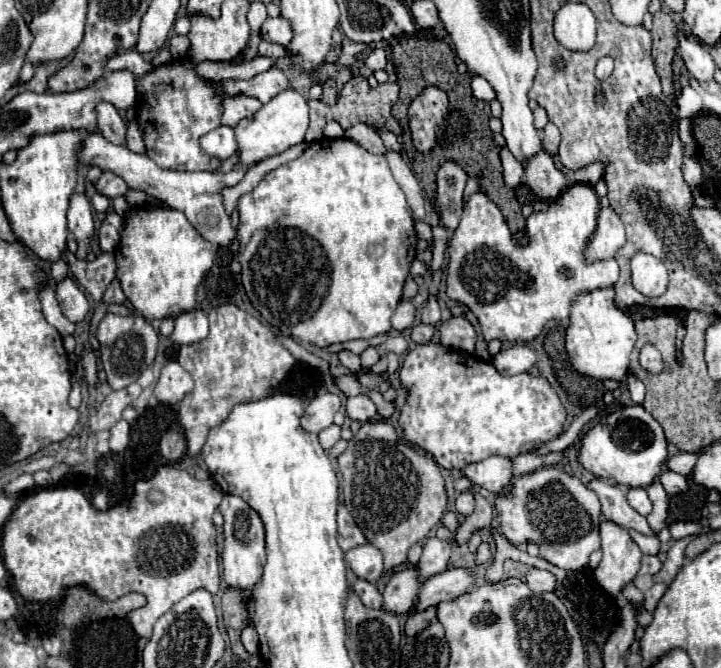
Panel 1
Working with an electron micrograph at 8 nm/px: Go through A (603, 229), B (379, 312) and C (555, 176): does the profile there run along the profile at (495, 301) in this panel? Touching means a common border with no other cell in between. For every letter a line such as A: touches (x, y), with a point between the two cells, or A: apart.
A: touches (590, 240)
B: apart
C: touches (560, 194)

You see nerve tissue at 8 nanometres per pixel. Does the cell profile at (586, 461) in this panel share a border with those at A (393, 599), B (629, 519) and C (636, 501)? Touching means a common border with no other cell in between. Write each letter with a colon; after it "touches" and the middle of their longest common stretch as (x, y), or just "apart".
A: apart
B: touches (612, 482)
C: touches (636, 487)

